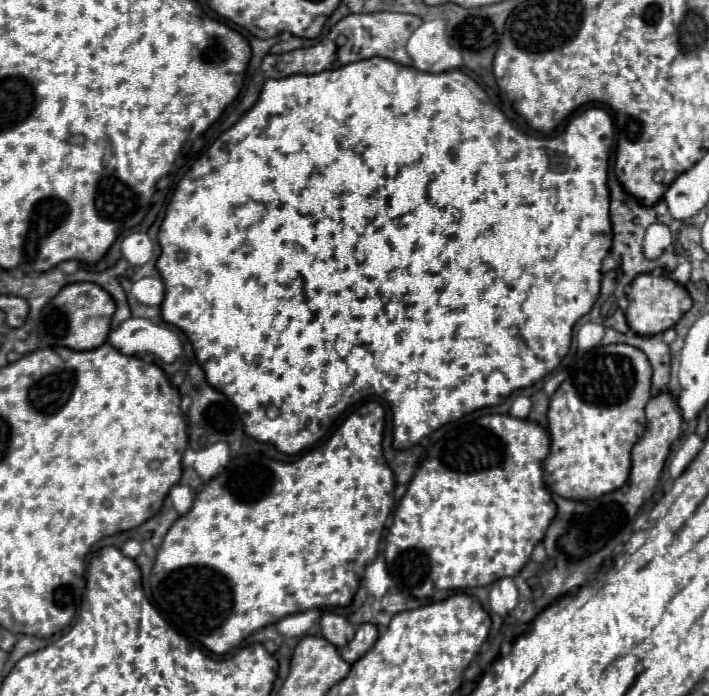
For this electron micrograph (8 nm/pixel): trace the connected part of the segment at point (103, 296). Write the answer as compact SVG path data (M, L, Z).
M71 283L65 285L57 297L53 297L43 313L41 323L45 329L45 345L57 345L57 347L69 347L75 351L89 351L95 347L101 347L107 341L111 315L115 313L115 303L111 295L101 289L95 283Z

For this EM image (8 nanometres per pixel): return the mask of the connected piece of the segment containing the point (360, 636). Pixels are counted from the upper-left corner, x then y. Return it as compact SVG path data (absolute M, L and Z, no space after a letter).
M363 623L363 625L357 627L357 633L355 633L353 641L349 641L349 645L347 645L349 651L339 651L339 655L347 663L355 663L359 657L363 657L373 647L373 643L377 641L377 637L379 637L377 627L371 625L371 623Z

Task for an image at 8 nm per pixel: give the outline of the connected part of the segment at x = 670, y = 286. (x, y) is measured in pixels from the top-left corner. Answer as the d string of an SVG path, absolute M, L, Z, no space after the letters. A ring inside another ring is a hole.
M653 273L639 275L627 289L627 295L629 295L629 291L631 291L631 303L627 307L625 317L627 317L629 327L637 335L643 335L643 337L657 335L657 333L663 333L663 331L675 327L675 323L683 317L683 313L687 313L693 305L687 289L677 285L663 273L661 275L653 275Z

